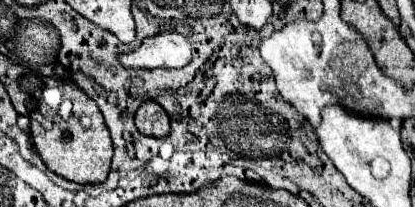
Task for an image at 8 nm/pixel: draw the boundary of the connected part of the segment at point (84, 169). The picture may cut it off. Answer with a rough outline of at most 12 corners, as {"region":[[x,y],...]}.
{"region":[[50,132],[36,152],[78,184],[108,178],[108,132]]}

